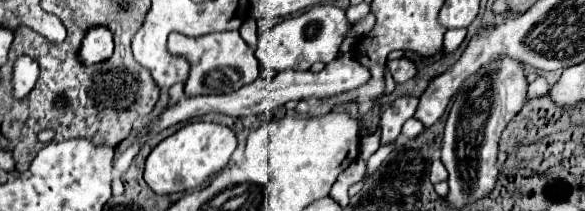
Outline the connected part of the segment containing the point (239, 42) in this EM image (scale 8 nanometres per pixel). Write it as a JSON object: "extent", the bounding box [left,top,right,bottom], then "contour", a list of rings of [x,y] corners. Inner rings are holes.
{"extent":[169,31,259,95],"contour":[[[221,31],[221,33],[213,33],[213,35],[195,37],[195,39],[171,33],[169,51],[175,55],[183,55],[191,63],[191,73],[185,83],[187,95],[233,93],[259,77],[257,59],[253,55],[253,49],[241,39],[239,31]],[[229,69],[231,69],[231,77],[229,77]]]}

